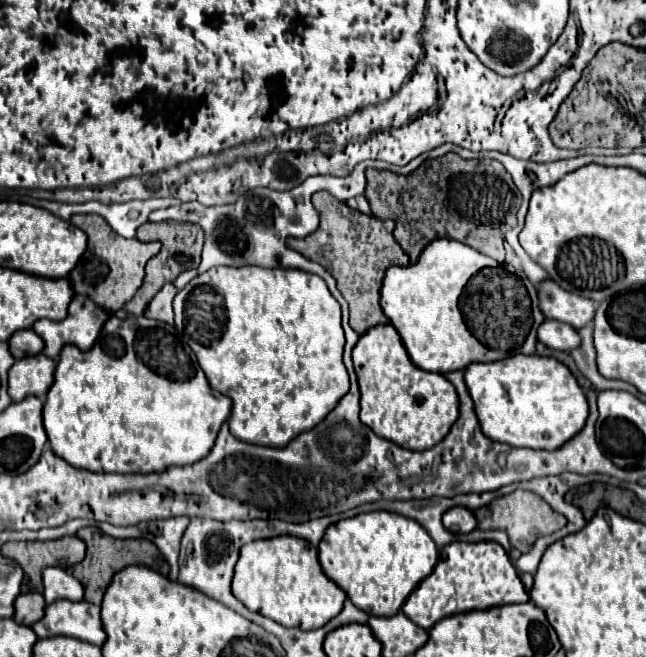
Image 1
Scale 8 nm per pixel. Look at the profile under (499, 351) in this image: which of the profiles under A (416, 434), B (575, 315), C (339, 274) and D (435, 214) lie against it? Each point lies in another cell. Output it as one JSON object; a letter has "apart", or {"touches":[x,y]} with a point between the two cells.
{"A":{"touches":[408,353]},"B":{"touches":[542,312]},"C":{"touches":[381,287]},"D":{"touches":[462,243]}}

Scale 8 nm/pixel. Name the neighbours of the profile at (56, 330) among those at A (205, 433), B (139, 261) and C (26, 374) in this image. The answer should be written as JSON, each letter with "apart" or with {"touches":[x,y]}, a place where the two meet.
{"A":{"touches":[77,345]},"B":{"touches":[94,301]},"C":{"touches":[49,357]}}

